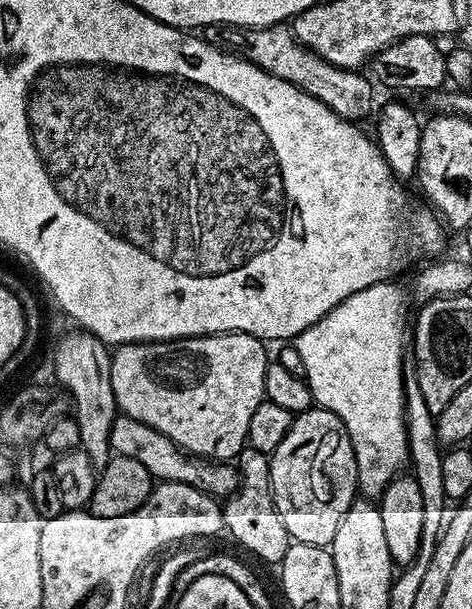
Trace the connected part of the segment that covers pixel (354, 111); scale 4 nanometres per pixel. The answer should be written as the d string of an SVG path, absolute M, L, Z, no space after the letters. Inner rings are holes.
M286 24L270 25L268 29L240 29L230 25L209 25L202 30L201 36L213 47L232 49L238 56L261 67L269 75L277 75L277 79L285 79L293 83L301 91L325 103L325 107L332 109L338 117L363 123L367 116L368 118L372 116L371 108L375 105L376 89L372 78L362 77L364 75L362 72L342 69L321 59L321 55L317 55L312 49L306 49Z

